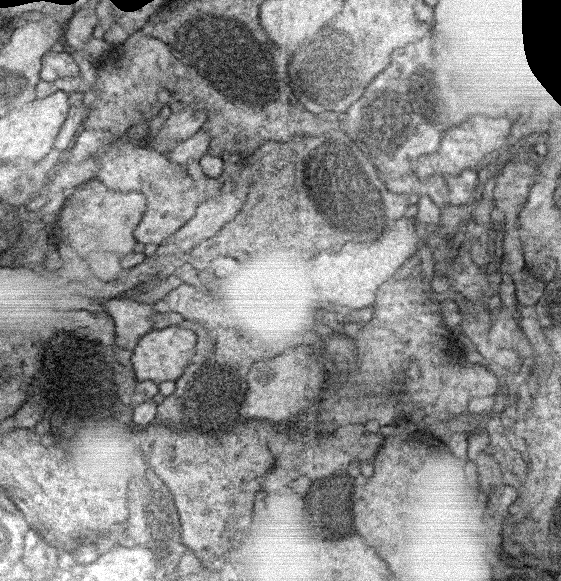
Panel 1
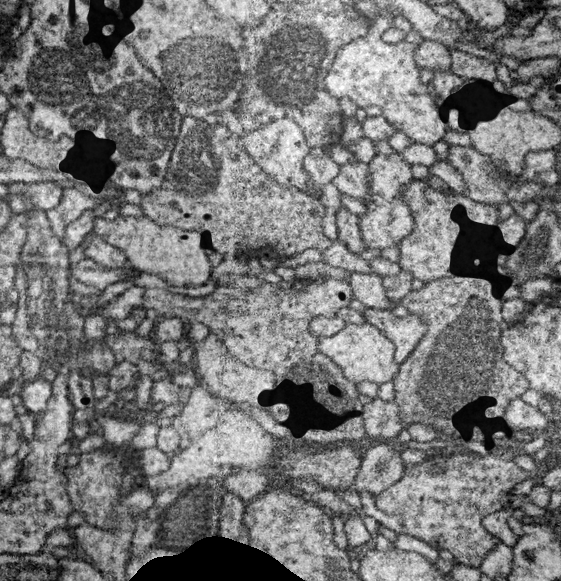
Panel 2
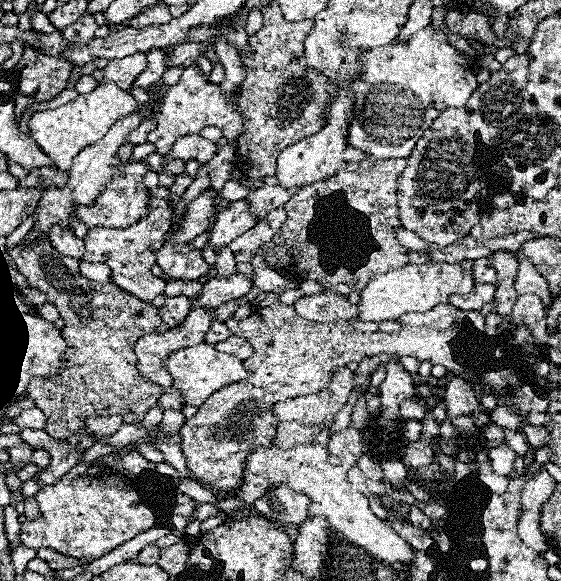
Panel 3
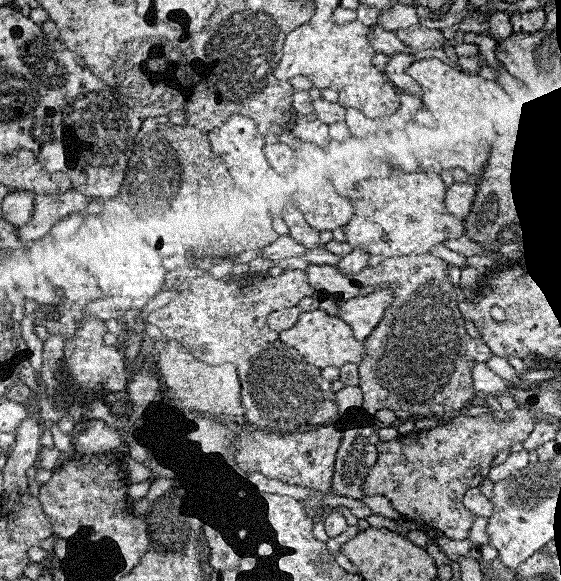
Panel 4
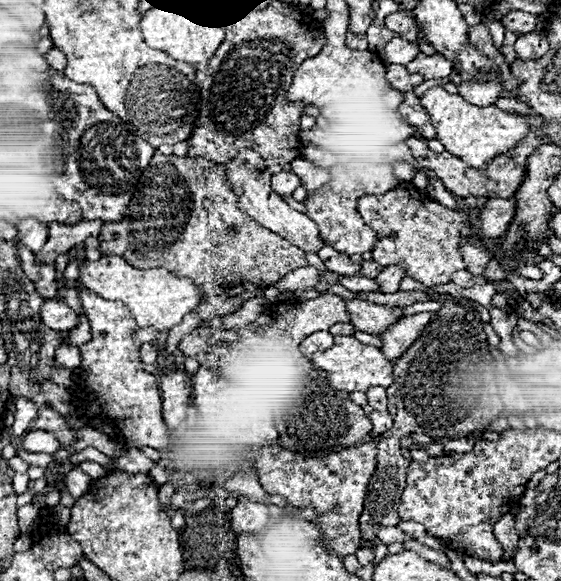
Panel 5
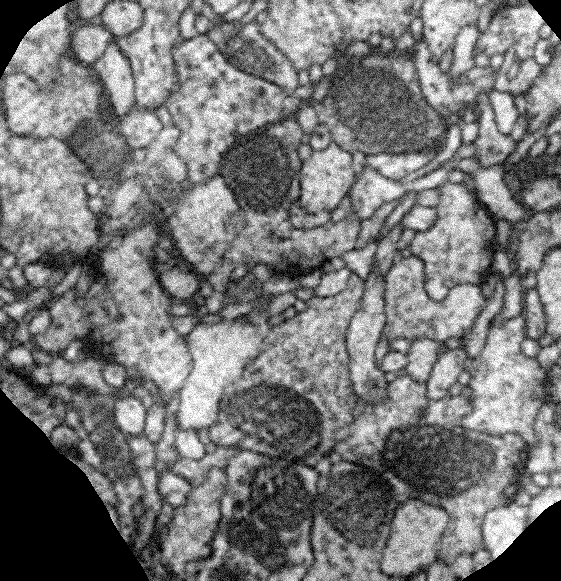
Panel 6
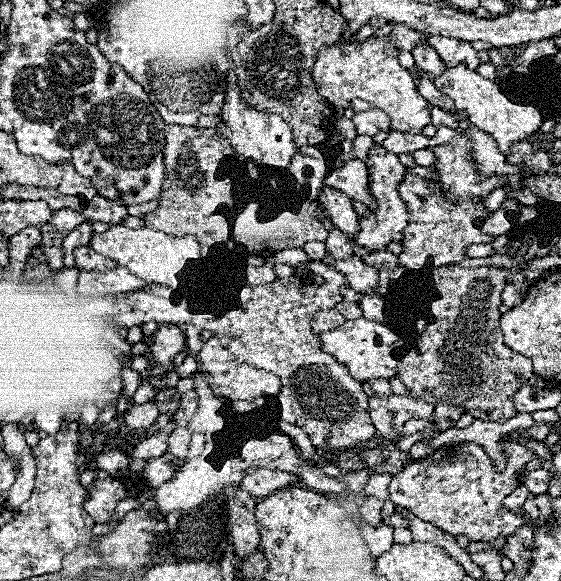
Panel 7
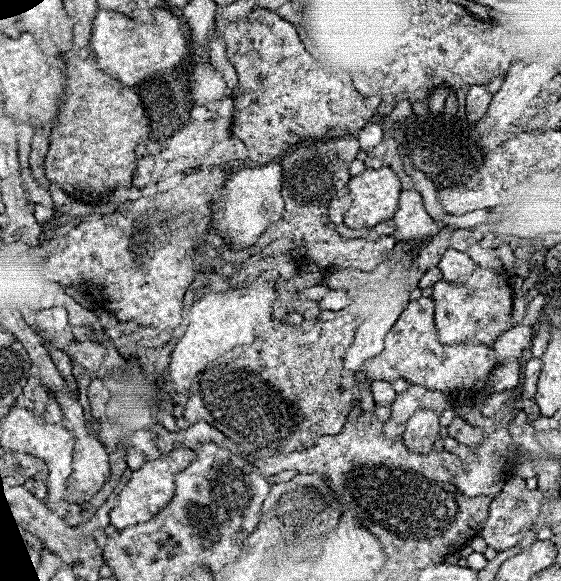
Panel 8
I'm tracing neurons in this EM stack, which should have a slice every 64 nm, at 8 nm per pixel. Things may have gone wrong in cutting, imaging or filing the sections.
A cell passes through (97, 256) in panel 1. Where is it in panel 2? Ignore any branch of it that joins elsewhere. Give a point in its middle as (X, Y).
(397, 287)

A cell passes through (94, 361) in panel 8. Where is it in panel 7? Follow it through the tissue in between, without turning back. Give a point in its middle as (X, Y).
(107, 284)

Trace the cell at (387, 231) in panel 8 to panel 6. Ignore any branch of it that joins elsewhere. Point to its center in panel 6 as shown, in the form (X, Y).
(344, 209)

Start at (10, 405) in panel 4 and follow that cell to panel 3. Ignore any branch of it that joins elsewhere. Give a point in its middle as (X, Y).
(503, 460)

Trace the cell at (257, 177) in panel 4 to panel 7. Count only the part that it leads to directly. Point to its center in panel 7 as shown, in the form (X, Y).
(264, 139)

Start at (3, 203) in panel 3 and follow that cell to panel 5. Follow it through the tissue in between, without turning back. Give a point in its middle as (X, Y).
(560, 193)

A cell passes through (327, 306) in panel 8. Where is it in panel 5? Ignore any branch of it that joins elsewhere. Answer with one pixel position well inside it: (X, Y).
(305, 278)

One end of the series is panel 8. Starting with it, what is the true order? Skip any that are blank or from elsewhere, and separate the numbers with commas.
8, 1, 6, 5, 4, 2, 7, 3

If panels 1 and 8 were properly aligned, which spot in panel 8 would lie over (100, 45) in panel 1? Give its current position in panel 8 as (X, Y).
(526, 472)

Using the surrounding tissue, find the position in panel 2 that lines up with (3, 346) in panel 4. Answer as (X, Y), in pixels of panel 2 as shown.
(44, 324)

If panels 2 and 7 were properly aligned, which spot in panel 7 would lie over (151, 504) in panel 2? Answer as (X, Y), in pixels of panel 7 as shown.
(168, 513)

